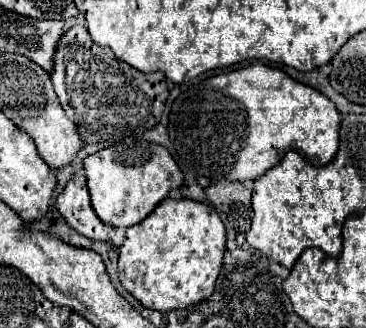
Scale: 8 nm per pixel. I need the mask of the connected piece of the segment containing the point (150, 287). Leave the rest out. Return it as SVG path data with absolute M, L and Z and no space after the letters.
M164 198L142 222L126 228L118 256L122 286L144 306L168 312L202 302L214 292L226 250L220 216L196 200Z

